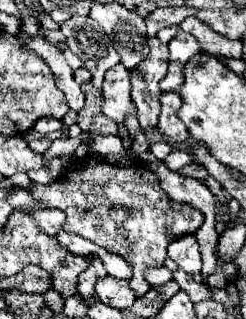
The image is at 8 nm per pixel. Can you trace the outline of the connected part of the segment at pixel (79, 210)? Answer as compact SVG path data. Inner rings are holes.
M93 82L81 84L81 90L85 94L85 106L79 112L77 124L83 132L89 132L89 138L83 140L83 144L87 146L87 156L81 160L73 160L59 180L47 186L35 184L31 192L35 200L45 204L47 208L59 208L65 212L65 232L79 234L109 252L117 252L133 272L133 276L129 278L131 290L135 290L137 296L143 296L151 288L149 282L143 278L143 272L147 268L163 266L169 242L187 232L193 234L203 224L203 214L199 210L185 210L187 204L175 204L161 190L157 174L145 162L135 160L133 164L119 166L107 162L101 154L91 150L91 142L95 136L119 134L119 124L101 114L103 92L97 90Z

